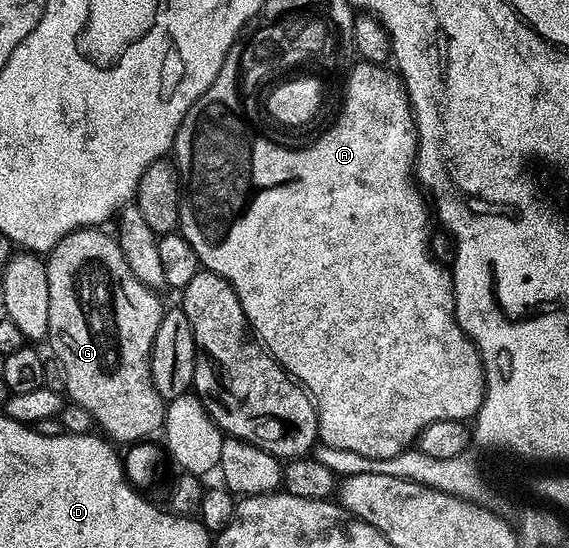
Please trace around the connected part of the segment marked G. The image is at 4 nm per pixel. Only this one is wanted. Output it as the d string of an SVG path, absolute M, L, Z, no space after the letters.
M81 227L75 229L72 233L68 233L58 242L51 253L47 254L46 266L48 272L49 283L49 331L46 338L47 344L52 344L51 352L62 363L62 367L66 367L66 387L68 388L67 396L73 402L90 411L95 424L103 432L107 434L113 442L126 441L125 443L143 442L145 439L151 438L151 433L161 428L164 423L164 412L166 402L160 397L152 385L152 372L150 371L150 359L152 358L152 344L154 343L154 335L158 335L158 323L162 316L162 308L160 309L160 301L155 292L149 289L147 285L142 284L134 275L134 271L130 271L130 267L126 263L126 259L120 250L120 243L116 240L111 232L103 233L105 230L100 227Z

